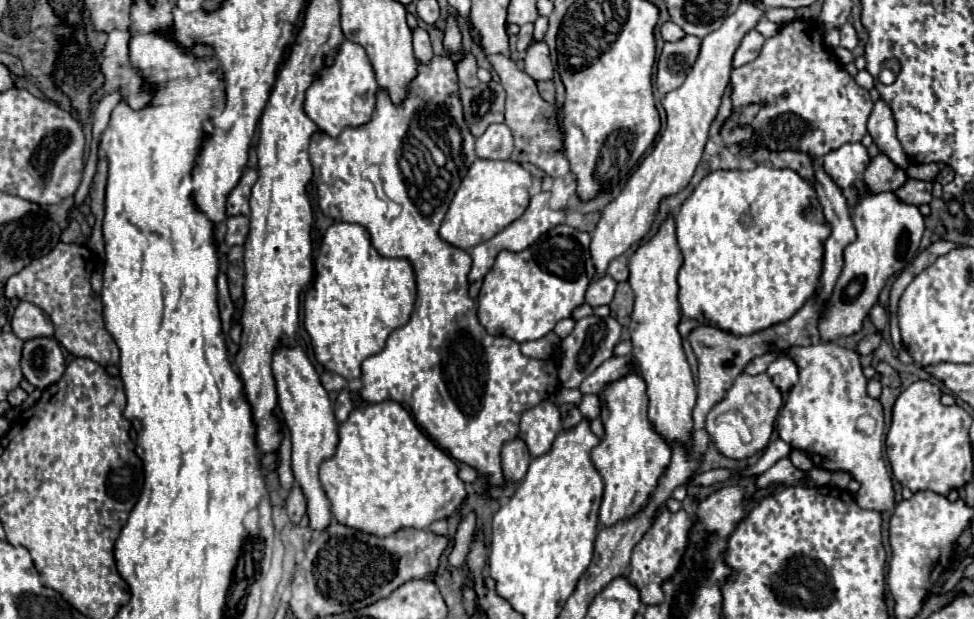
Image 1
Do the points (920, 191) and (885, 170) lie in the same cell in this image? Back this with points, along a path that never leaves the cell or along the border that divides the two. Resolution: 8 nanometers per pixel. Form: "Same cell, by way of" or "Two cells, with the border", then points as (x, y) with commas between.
Two cells, with the border (893, 192), (901, 188), (901, 186), (905, 184), (908, 178)

